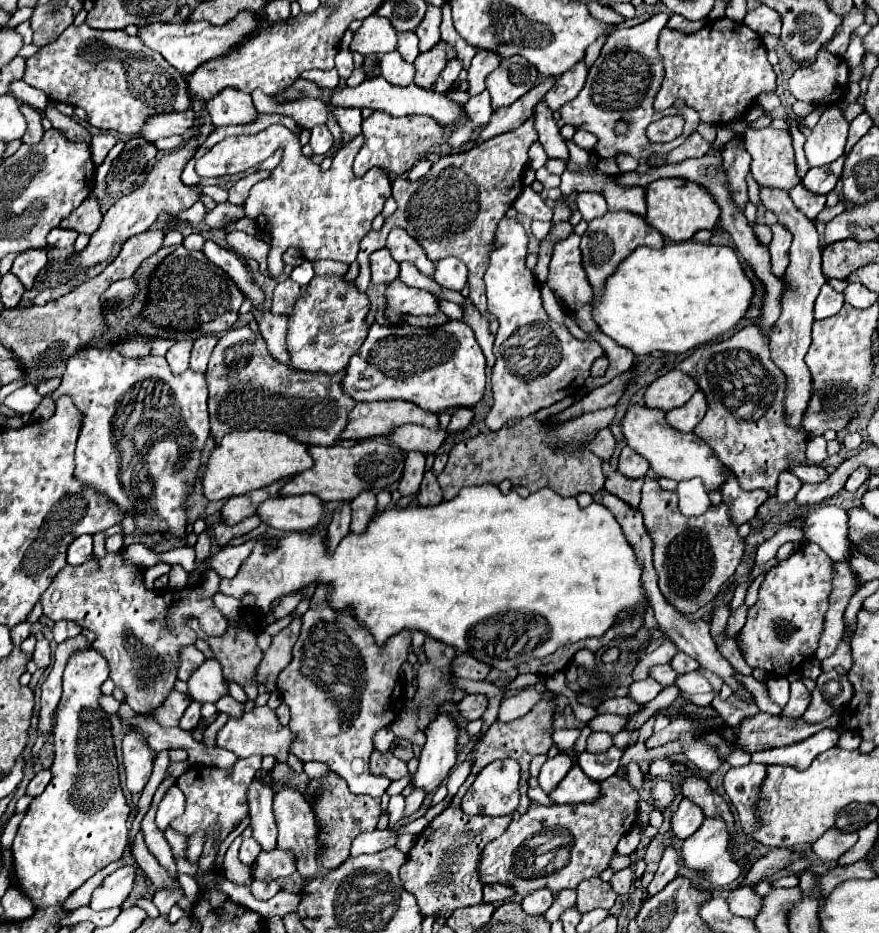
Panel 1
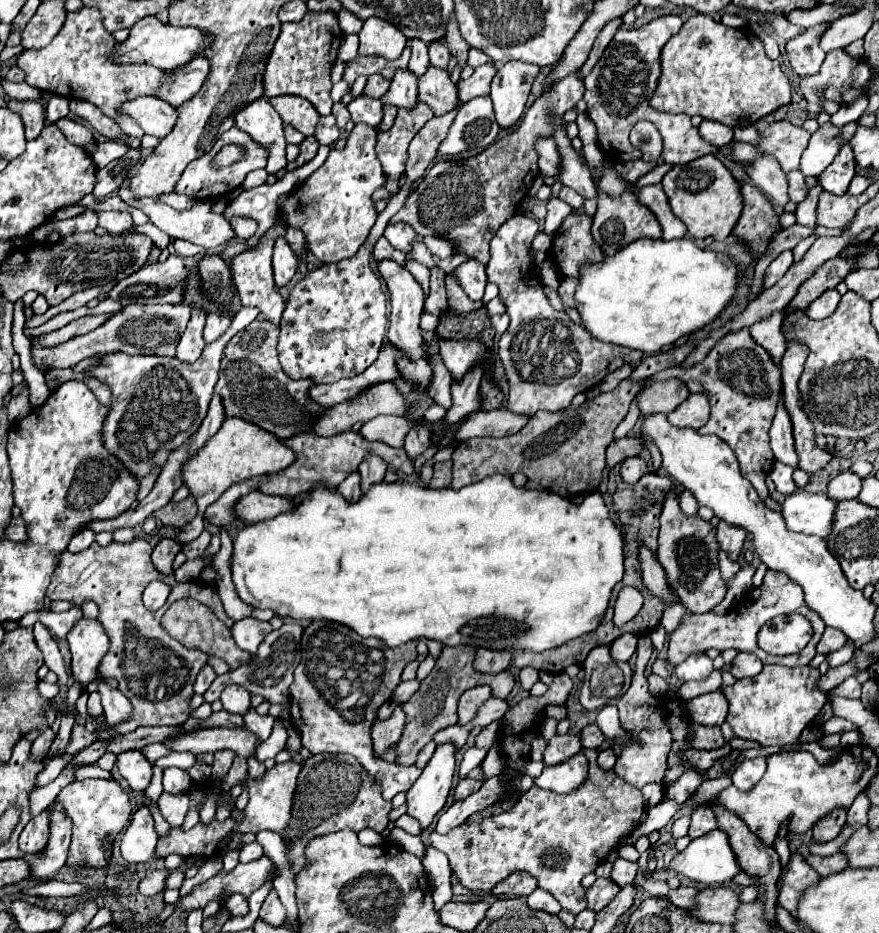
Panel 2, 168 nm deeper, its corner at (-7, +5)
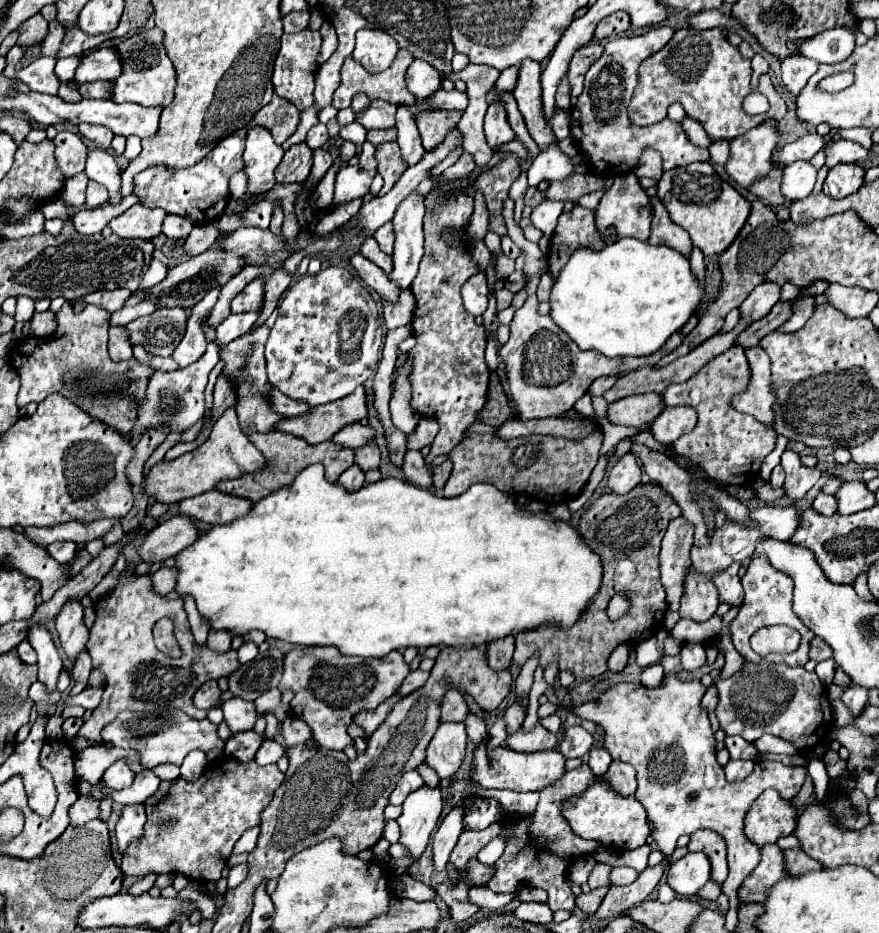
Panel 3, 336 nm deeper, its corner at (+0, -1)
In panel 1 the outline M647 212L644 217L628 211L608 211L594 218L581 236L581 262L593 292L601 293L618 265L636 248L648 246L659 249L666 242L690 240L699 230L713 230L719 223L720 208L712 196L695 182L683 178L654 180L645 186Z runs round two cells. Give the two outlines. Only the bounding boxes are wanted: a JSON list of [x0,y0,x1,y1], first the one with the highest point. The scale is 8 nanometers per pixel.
[[643,178,720,243],[581,211,666,293]]

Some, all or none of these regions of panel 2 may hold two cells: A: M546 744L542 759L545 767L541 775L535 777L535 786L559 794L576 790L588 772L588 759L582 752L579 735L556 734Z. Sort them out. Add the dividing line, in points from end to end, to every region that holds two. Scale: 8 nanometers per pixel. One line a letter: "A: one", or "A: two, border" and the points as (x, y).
A: two, border (581, 752), (578, 751), (555, 764), (545, 764)

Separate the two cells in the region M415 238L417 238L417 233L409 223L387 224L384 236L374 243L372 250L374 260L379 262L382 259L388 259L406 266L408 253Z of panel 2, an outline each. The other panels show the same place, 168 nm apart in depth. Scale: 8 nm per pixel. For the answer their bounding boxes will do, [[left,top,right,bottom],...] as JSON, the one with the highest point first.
[[384,222,417,254],[372,236,408,266]]

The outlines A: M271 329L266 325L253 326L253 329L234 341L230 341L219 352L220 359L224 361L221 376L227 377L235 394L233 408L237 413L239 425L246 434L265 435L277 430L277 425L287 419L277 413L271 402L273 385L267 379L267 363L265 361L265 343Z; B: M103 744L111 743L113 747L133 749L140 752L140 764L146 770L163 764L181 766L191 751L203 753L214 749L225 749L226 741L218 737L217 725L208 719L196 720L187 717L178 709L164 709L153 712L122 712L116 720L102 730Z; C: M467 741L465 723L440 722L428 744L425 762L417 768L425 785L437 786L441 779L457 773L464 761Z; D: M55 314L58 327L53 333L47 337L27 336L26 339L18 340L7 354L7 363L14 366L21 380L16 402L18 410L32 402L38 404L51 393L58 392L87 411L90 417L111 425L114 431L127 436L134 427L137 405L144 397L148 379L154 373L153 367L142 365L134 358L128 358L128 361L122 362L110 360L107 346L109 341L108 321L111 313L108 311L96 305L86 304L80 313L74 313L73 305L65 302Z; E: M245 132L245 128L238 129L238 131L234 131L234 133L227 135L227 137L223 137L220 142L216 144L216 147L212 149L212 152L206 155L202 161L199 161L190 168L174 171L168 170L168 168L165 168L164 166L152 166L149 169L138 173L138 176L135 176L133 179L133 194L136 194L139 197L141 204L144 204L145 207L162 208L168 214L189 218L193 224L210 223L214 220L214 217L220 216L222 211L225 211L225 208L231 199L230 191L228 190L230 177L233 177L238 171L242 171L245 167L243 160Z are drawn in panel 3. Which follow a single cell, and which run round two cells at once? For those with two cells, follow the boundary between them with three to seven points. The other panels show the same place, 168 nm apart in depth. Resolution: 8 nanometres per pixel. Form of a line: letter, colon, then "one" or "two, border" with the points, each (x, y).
A: one
B: one
C: two, border (424, 762), (433, 769), (441, 778)
D: one
E: one

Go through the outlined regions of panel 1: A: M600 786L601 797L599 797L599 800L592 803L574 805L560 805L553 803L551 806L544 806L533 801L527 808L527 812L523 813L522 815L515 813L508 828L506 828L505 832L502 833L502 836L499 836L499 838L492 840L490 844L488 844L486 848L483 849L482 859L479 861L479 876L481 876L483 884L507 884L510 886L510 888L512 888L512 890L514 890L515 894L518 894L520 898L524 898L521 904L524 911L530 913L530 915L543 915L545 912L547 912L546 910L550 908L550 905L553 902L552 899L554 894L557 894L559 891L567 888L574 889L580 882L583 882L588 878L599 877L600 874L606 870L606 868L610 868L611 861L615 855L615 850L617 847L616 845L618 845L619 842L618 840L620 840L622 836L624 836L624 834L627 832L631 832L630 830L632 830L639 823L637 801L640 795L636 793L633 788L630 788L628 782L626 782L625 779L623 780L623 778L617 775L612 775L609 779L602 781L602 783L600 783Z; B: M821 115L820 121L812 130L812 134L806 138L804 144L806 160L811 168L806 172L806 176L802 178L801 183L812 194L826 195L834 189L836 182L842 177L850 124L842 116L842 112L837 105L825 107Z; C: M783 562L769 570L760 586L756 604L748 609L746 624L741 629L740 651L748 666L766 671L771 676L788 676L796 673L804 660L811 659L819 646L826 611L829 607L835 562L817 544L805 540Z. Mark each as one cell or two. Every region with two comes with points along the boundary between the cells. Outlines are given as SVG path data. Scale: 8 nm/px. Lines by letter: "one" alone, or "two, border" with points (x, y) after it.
A: two, border (554, 893), (545, 886), (533, 890), (524, 898)
B: two, border (844, 155), (837, 157), (830, 163), (811, 167)
C: one

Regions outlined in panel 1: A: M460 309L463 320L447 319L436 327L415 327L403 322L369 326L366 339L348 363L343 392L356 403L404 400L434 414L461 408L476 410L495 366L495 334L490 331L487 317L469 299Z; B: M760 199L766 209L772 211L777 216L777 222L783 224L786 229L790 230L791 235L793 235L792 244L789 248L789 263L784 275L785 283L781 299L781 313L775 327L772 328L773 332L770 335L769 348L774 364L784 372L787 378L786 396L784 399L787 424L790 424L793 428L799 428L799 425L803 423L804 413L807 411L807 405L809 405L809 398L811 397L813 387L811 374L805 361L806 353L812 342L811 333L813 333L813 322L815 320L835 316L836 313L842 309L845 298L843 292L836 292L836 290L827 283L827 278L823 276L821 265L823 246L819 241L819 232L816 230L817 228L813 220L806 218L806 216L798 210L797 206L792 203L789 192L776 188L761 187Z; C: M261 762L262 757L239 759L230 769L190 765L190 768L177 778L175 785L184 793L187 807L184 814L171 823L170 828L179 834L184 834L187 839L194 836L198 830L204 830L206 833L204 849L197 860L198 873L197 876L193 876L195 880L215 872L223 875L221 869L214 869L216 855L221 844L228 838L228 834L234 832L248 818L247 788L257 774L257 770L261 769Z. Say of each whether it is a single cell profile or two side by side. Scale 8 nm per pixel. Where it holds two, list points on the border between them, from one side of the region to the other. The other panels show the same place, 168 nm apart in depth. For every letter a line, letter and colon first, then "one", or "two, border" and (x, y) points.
A: two, border (462, 321), (465, 321), (473, 331), (485, 359), (487, 377)
B: two, border (826, 283), (819, 289), (813, 304), (813, 317), (815, 319)
C: one

